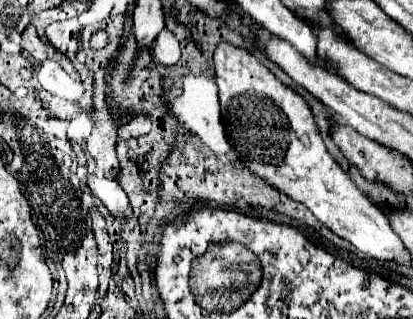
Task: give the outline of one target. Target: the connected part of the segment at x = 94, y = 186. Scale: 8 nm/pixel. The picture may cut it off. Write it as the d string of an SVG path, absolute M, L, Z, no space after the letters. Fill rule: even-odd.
M88 176L88 188L92 190L94 196L102 200L102 204L110 210L114 218L130 218L132 216L132 206L122 190L122 186L116 180L100 178L100 176Z

